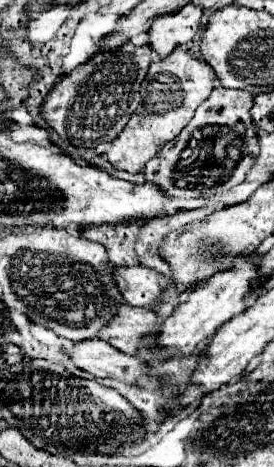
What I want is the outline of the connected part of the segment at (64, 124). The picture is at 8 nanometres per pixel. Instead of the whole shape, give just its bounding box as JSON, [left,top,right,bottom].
[40,41,150,149]

